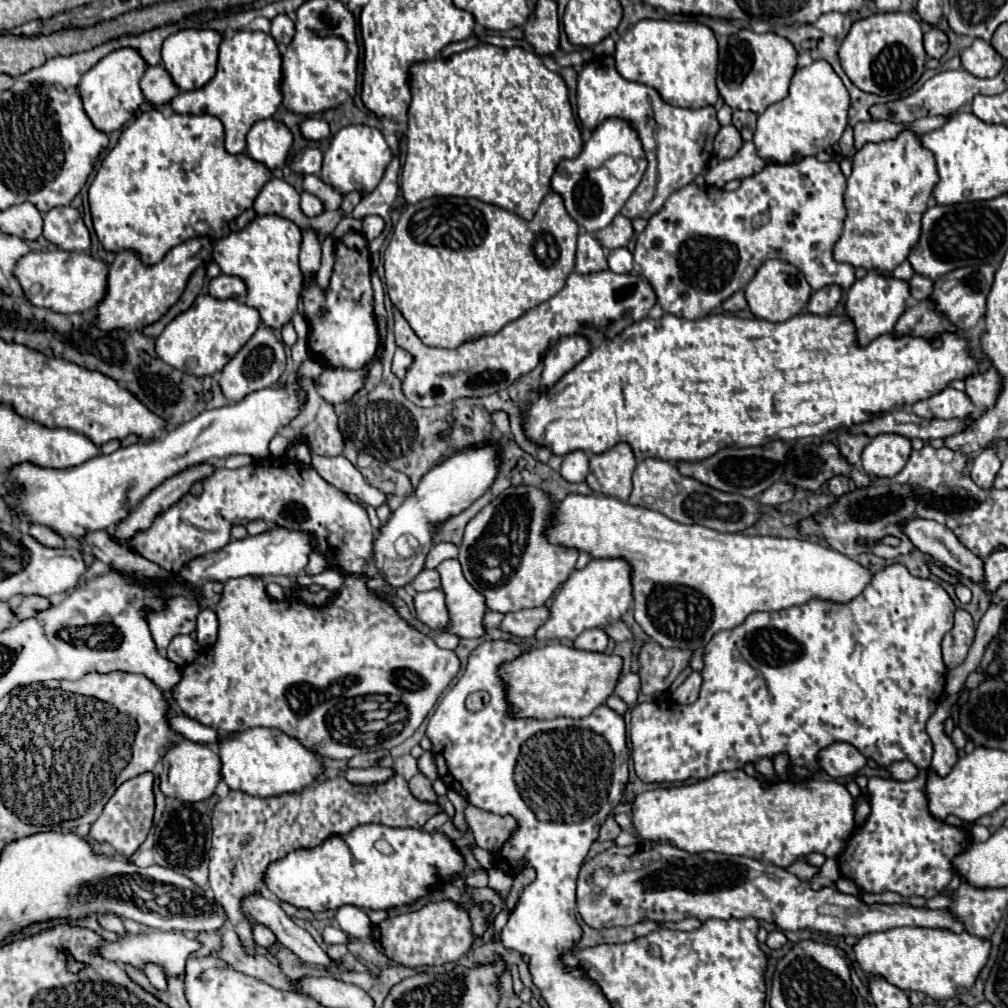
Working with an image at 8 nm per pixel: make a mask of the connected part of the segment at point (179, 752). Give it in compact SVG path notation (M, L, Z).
M182 738L166 750L164 758L168 764L168 774L160 778L160 790L164 796L184 802L200 802L214 794L214 788L220 782L220 758L214 748Z

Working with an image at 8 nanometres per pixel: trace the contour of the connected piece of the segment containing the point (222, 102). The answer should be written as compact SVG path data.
M238 30L232 38L224 38L218 54L216 76L196 92L180 92L172 100L178 114L210 114L216 116L226 130L226 150L240 154L246 149L247 132L264 118L272 118L282 102L282 56L270 34Z

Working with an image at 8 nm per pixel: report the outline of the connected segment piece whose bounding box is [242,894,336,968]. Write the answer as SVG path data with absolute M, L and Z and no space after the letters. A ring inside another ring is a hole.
M250 894L242 898L242 912L254 922L270 928L276 940L292 950L300 960L310 964L322 964L326 968L332 968L332 964L336 964L336 960L330 960L328 954L314 942L314 938L304 928L296 926L292 918L286 916L278 900L264 898L262 894Z

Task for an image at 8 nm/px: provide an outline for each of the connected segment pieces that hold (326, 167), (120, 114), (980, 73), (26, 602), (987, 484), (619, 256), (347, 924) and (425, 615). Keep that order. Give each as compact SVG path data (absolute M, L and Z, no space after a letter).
M344 126L342 130L336 132L332 138L332 144L328 152L324 154L324 164L322 164L322 180L330 186L334 186L338 192L348 194L352 190L362 190L362 192L372 192L378 182L382 180L382 174L386 166L392 160L392 150L386 144L382 132L378 128L370 126Z
M122 48L122 50L110 52L106 58L102 58L94 68L90 68L82 76L78 84L78 92L82 98L84 110L96 130L110 134L114 130L120 130L128 120L134 118L138 106L144 102L144 94L138 86L144 70L146 70L146 64L142 56L136 50Z
M974 40L972 46L962 50L960 54L962 68L974 74L976 78L992 78L1000 72L1004 58L990 46L990 42Z
M24 596L20 600L20 604L12 606L12 612L14 612L16 620L26 620L26 618L32 618L36 612L48 608L48 606L50 606L50 602L42 596Z
M984 450L970 466L970 478L980 486L980 488L994 488L994 478L1000 470L1000 458L994 450Z
M616 248L610 252L608 256L608 264L612 272L620 272L620 274L628 274L634 268L634 260L632 260L632 252L628 248Z
M342 906L336 914L336 922L338 926L352 938L364 940L370 936L372 932L372 922L366 916L366 912L358 906Z
M430 590L430 592L418 592L414 596L414 608L420 622L424 622L428 628L438 630L448 624L448 610L444 602L442 590Z

